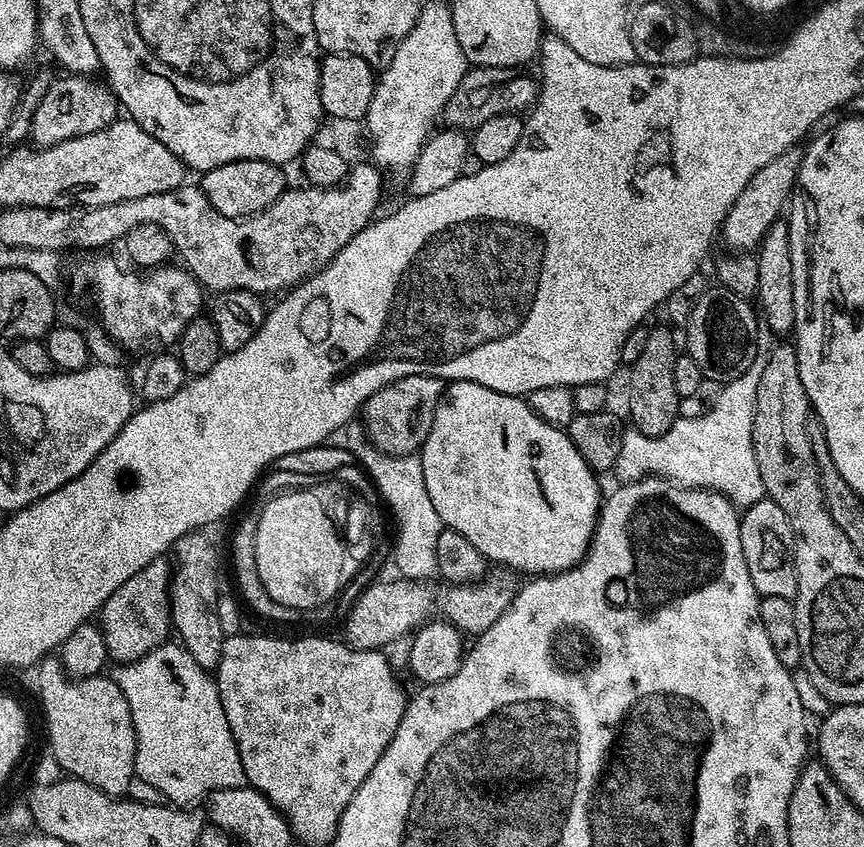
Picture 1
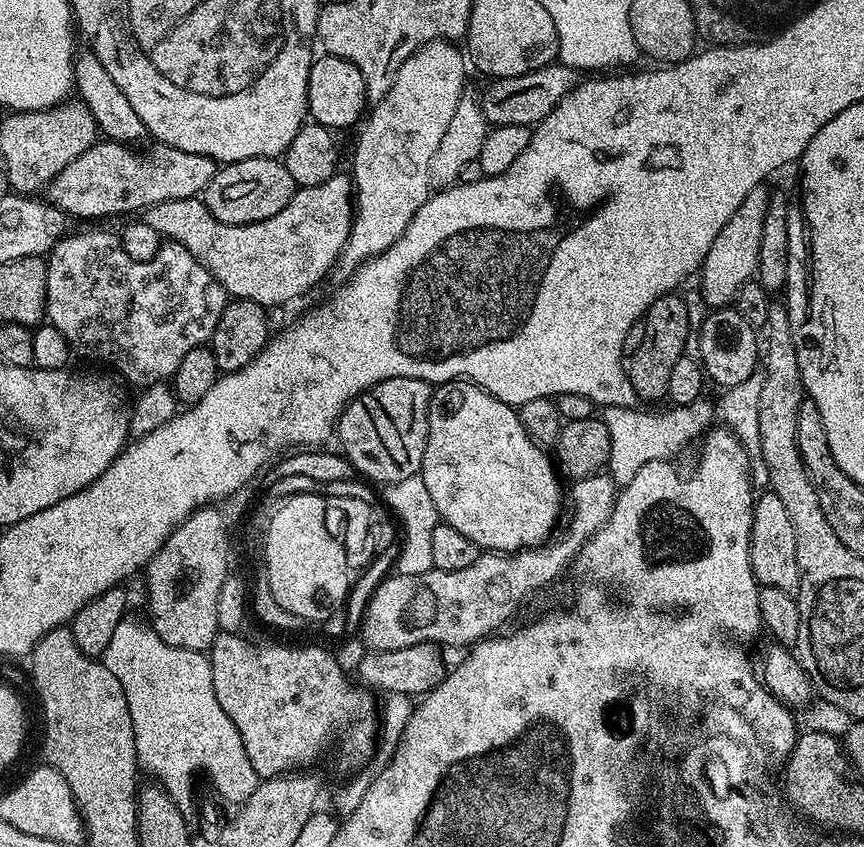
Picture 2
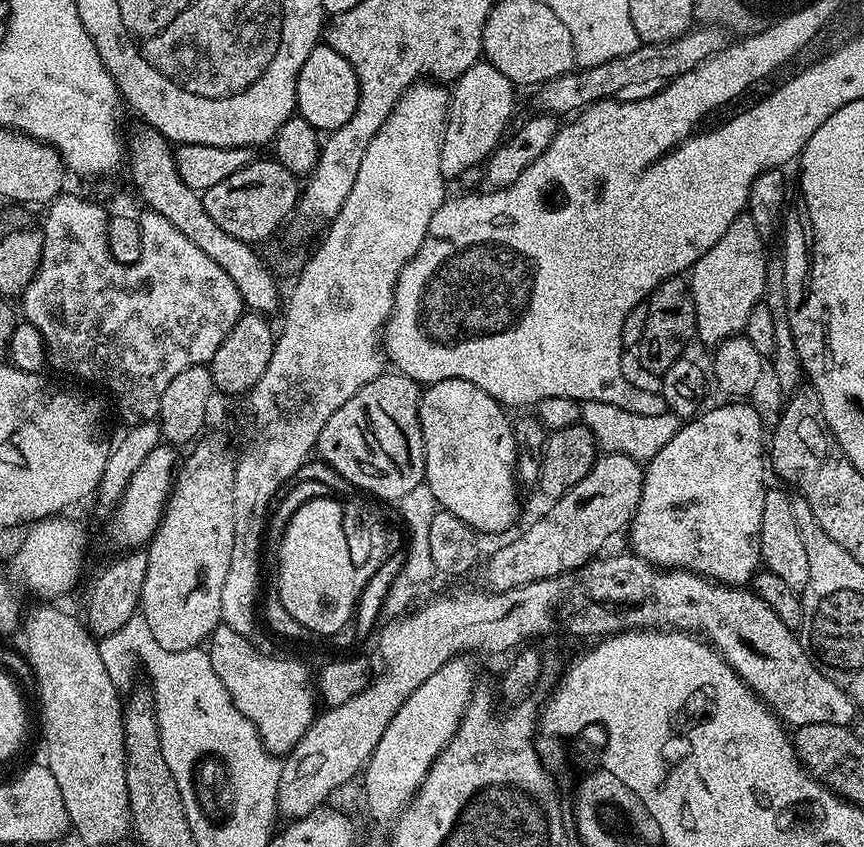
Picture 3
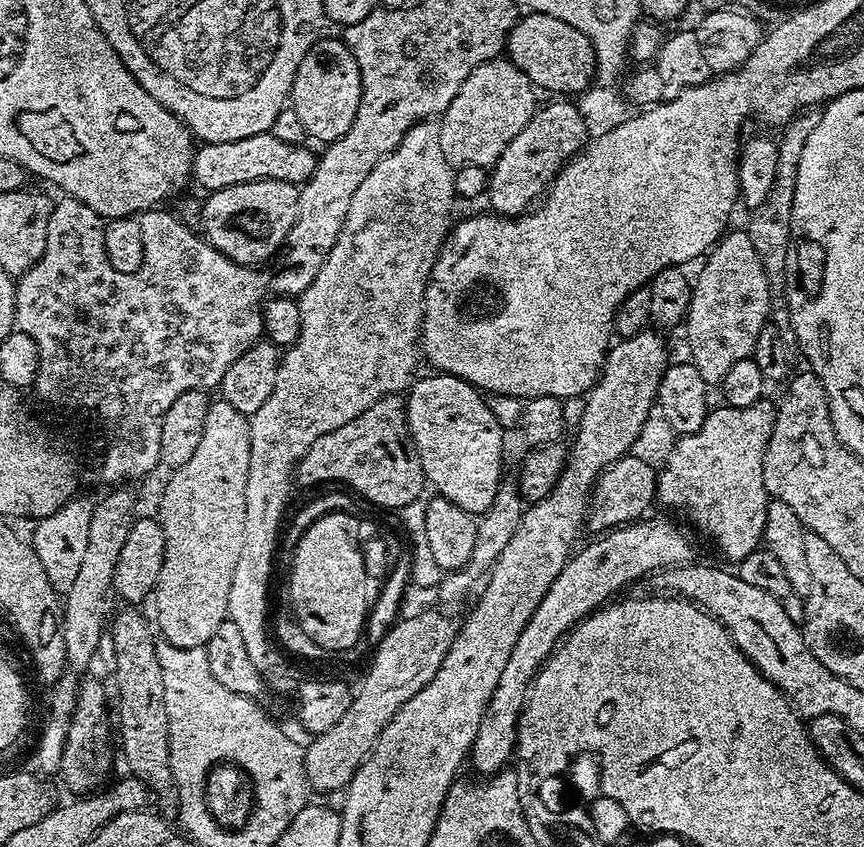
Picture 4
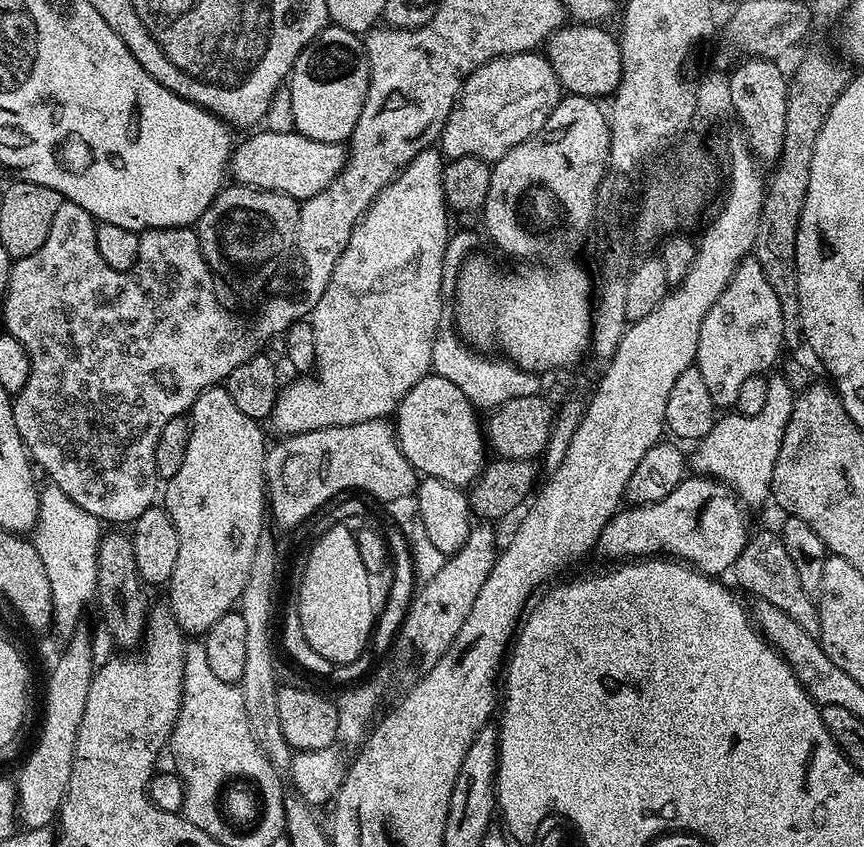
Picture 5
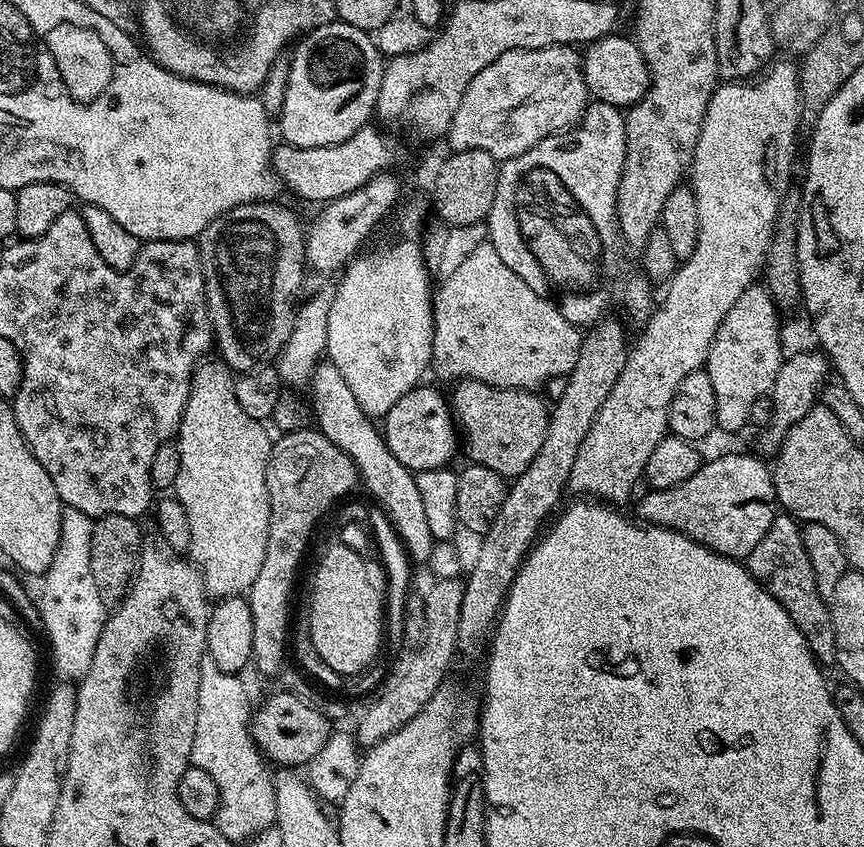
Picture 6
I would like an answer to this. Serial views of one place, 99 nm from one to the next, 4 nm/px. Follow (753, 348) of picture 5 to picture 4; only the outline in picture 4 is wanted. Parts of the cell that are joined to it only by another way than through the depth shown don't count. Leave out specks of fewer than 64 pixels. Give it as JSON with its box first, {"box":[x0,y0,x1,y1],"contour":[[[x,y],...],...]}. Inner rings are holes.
{"box":[684,231,772,386],"contour":[[[725,231],[707,253],[703,263],[699,265],[700,273],[694,276],[692,286],[692,306],[688,309],[684,324],[691,363],[710,386],[723,383],[726,374],[733,366],[751,357],[758,334],[764,325],[769,323],[772,310],[772,291],[768,285],[766,270],[762,270],[762,258],[758,258],[758,250],[754,250],[754,242],[750,242],[747,231],[732,231]]]}

